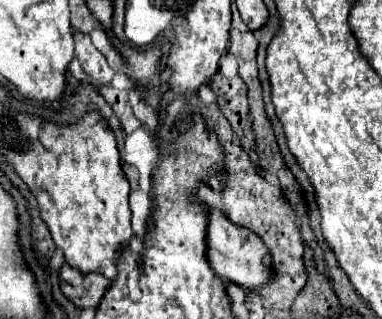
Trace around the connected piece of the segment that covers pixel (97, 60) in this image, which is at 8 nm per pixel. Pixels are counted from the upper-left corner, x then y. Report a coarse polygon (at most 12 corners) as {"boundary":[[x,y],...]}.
{"boundary":[[74,32],[68,70],[76,80],[108,84],[114,70],[90,36]]}

